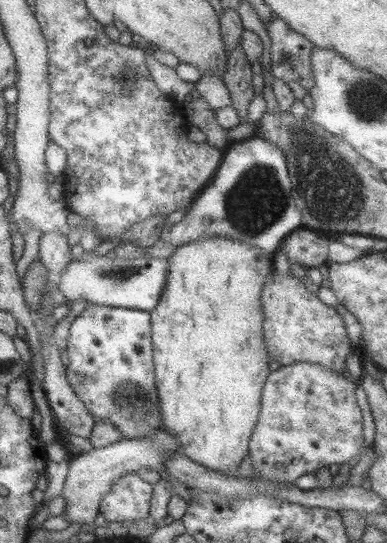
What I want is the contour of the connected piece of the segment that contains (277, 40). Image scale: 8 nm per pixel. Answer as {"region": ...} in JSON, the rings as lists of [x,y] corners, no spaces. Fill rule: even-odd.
{"region":[[[281,19],[262,21],[270,38],[271,75],[283,82],[297,82],[305,91],[313,87],[313,70],[309,55],[312,44],[301,33],[295,32]]]}

